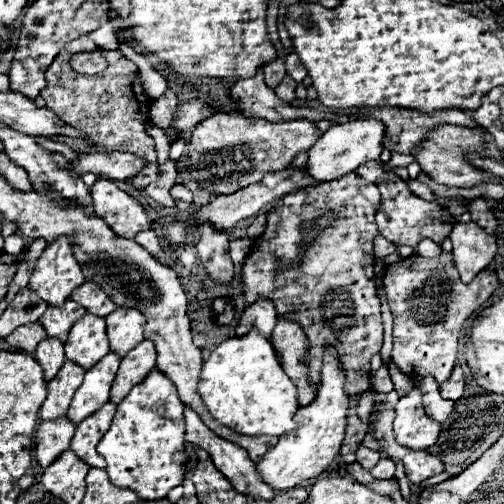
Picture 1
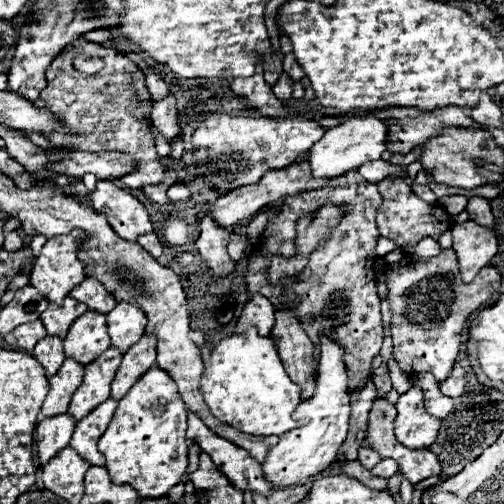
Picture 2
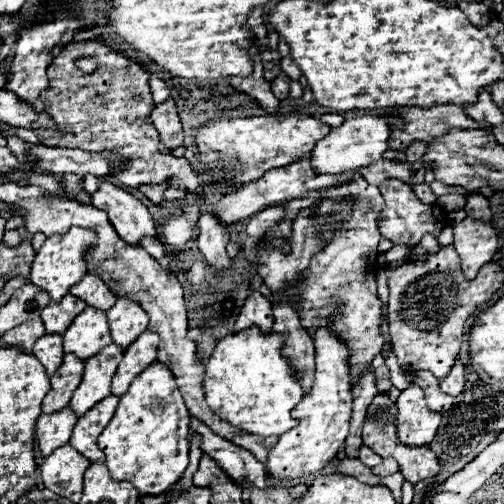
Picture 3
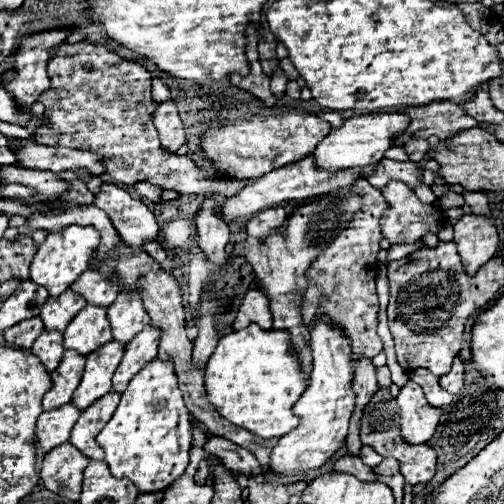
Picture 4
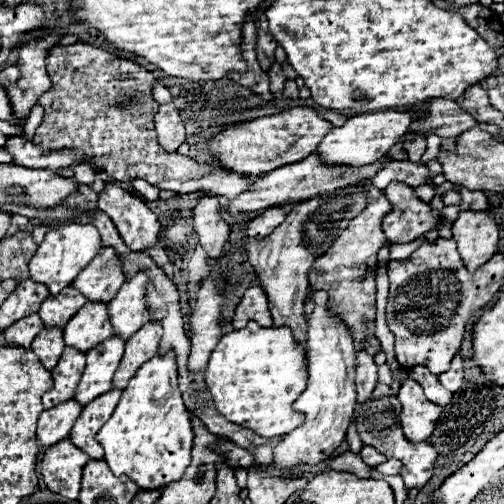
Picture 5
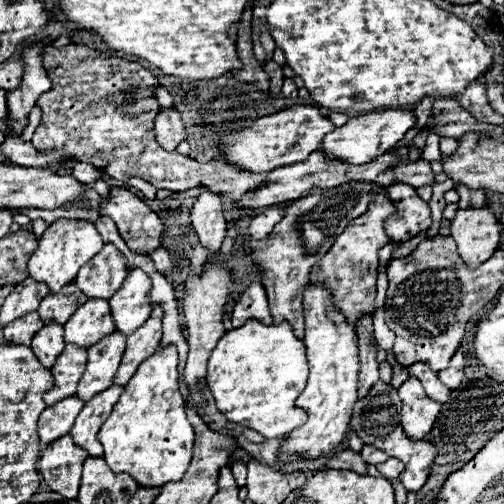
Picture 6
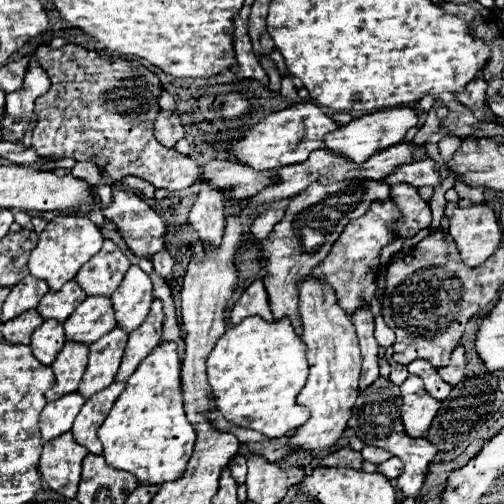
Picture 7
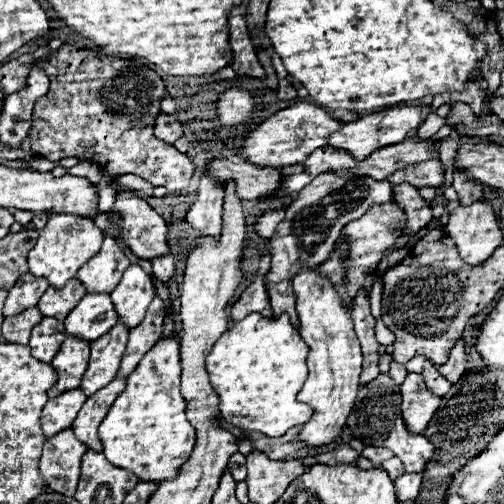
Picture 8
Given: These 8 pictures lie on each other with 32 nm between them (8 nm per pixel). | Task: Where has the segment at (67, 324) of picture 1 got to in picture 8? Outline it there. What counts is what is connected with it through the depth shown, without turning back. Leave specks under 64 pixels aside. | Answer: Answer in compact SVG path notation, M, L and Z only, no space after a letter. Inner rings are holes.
M72 278L60 290L56 290L56 288L50 286L44 292L44 296L40 298L38 310L40 310L42 316L52 316L56 320L64 320L76 308L76 304L84 298L84 294L86 294L86 290L82 288L80 280Z

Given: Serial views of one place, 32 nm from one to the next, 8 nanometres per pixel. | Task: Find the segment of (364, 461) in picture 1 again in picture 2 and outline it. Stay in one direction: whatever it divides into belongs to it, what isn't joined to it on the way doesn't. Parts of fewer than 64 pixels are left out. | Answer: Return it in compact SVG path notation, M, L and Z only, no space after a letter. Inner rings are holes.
M362 446L360 450L358 450L358 462L364 466L364 468L374 468L378 462L380 462L380 456L378 456L378 452L374 452L372 448L368 448L368 446Z

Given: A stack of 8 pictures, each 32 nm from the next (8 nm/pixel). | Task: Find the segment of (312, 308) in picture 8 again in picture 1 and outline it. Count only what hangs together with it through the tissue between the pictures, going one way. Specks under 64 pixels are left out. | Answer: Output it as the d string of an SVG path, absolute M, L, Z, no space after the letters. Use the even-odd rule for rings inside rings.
M330 346L328 352L324 354L322 382L318 386L314 402L310 406L298 408L294 416L294 422L298 426L292 432L284 432L280 436L280 442L274 448L270 448L260 462L256 462L262 480L278 492L296 488L302 482L322 474L334 462L342 446L346 430L346 412L348 412L348 396L344 394L344 372L340 370L338 356Z

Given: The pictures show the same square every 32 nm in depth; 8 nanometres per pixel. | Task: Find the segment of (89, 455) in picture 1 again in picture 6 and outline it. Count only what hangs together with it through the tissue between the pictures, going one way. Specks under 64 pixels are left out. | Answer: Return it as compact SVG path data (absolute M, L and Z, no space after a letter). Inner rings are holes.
M110 386L108 390L100 392L90 402L86 402L82 412L78 414L72 430L70 430L72 440L80 448L84 448L90 456L102 456L102 444L98 442L96 434L98 434L100 426L108 420L122 390L124 390L122 386Z

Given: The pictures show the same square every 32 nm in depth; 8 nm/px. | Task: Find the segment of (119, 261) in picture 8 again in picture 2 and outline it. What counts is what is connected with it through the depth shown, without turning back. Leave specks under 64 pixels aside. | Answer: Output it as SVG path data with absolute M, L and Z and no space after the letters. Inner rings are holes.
M86 278L82 284L78 284L70 296L82 304L88 306L88 310L106 314L108 310L112 310L116 306L116 302L112 300L112 296L104 290L104 286L96 280L96 278Z

